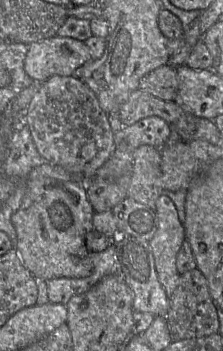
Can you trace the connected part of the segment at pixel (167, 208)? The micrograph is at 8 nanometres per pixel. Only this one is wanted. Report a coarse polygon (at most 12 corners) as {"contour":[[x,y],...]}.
{"contour":[[166,194],[154,210],[149,241],[158,280],[169,297],[181,276],[176,257],[185,228]]}

